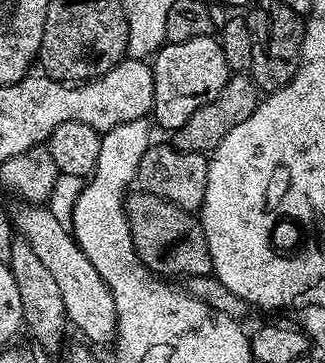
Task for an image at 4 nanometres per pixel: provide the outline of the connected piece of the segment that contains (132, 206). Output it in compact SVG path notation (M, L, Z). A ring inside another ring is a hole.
M142 191L132 192L126 198L125 208L129 231L135 244L135 254L152 274L165 273L186 279L205 277L212 272L211 256L203 229L199 226L198 216L192 215L180 205Z

